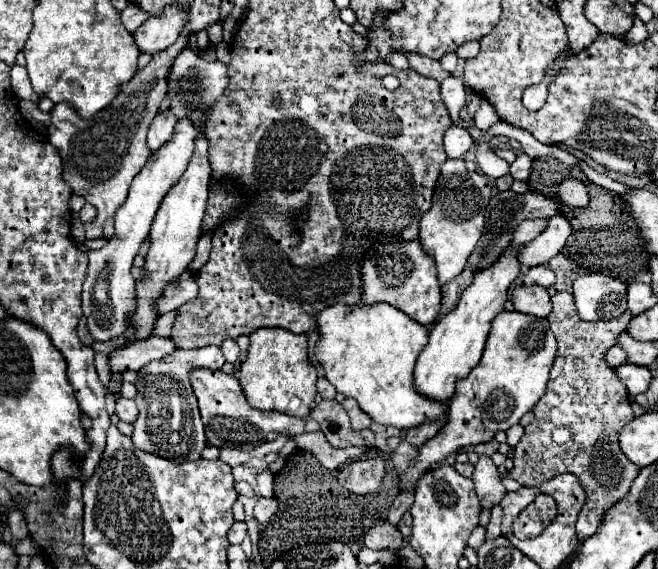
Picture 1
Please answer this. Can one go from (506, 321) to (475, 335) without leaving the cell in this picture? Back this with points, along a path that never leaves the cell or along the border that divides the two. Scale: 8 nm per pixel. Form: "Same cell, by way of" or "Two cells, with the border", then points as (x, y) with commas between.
Two cells, with the border (455, 386), (460, 378), (468, 377), (472, 368), (475, 368), (480, 363), (488, 336), (490, 335), (492, 322), (505, 309)

